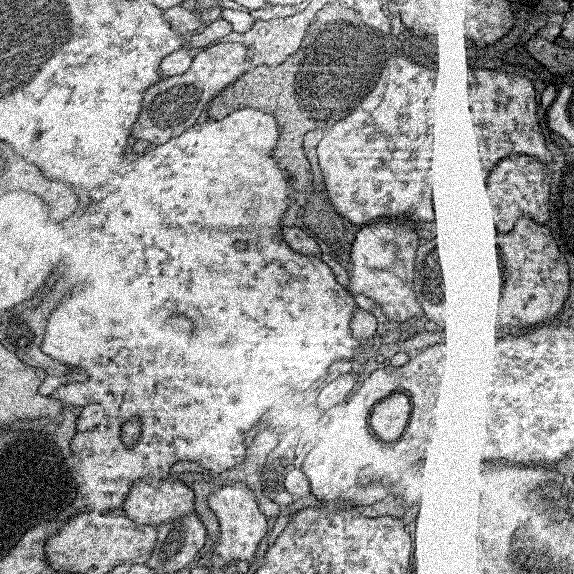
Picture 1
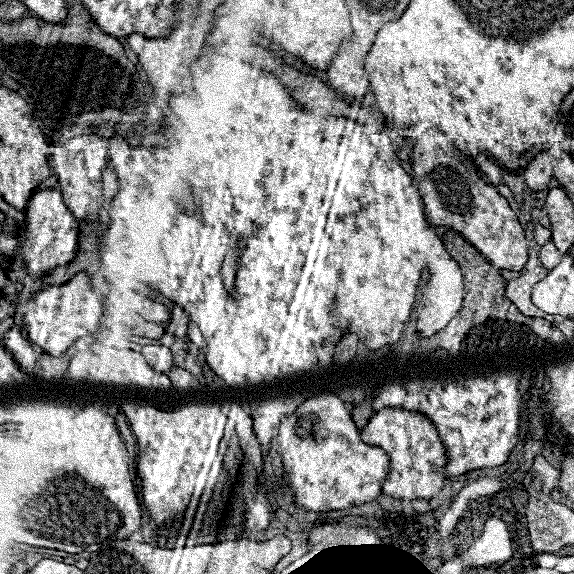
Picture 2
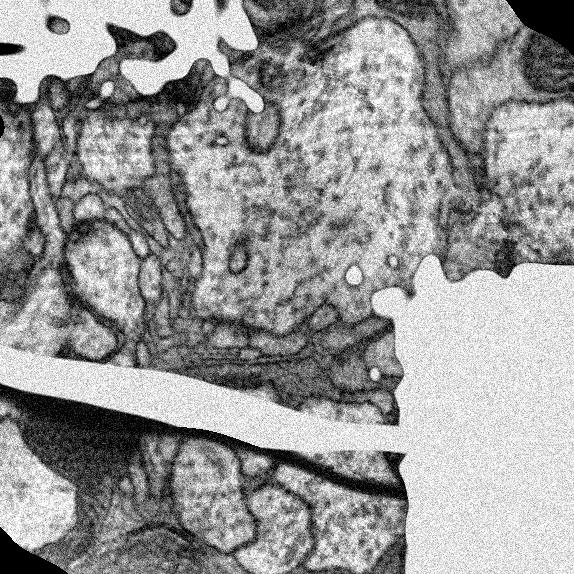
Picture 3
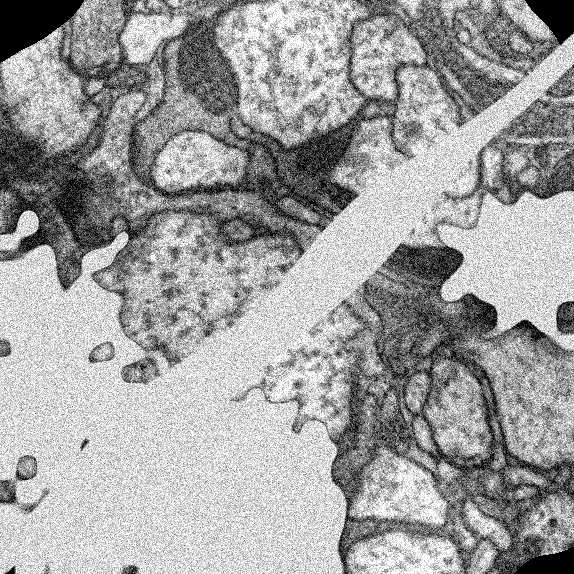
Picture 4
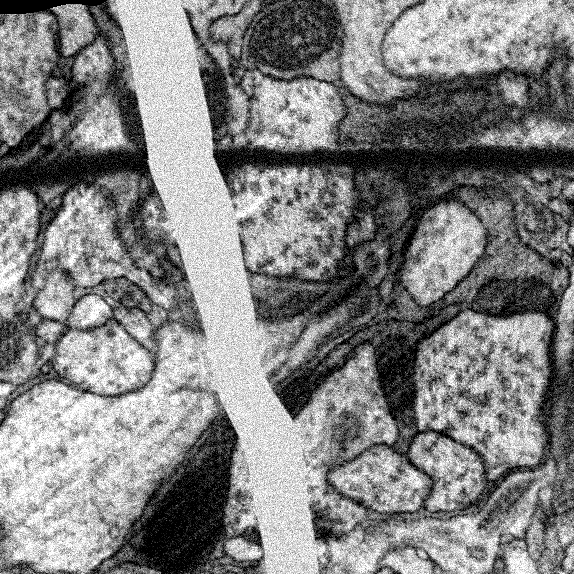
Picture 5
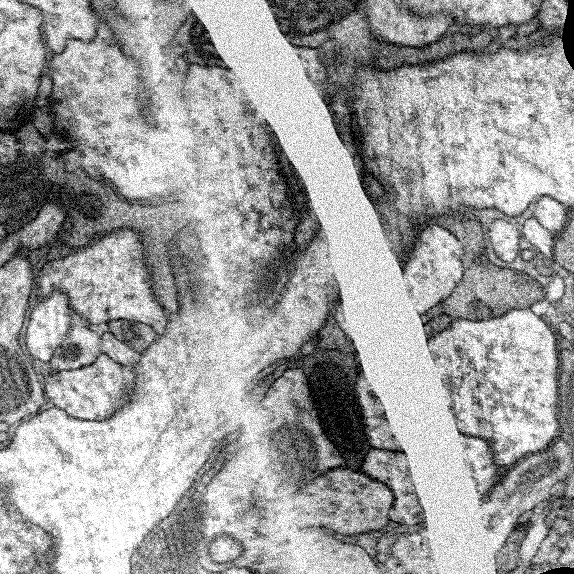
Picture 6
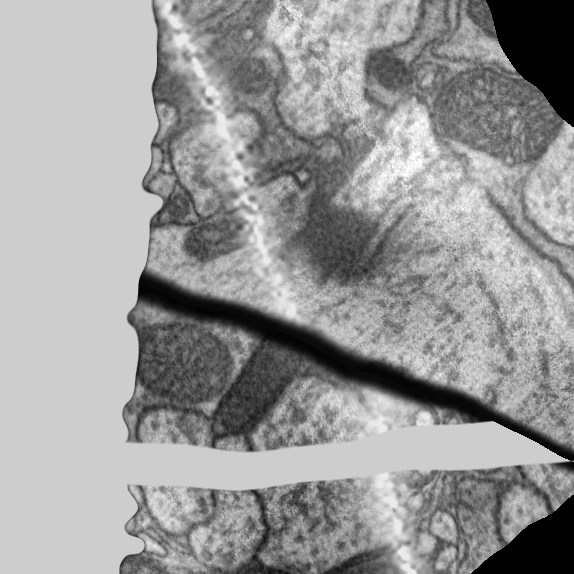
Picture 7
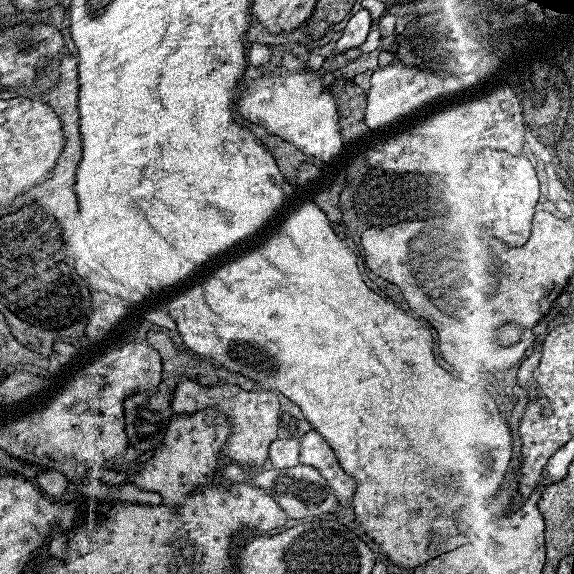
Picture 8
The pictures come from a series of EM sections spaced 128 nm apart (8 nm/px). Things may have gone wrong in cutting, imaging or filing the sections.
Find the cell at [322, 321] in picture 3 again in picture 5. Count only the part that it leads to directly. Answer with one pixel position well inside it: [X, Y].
[362, 232]

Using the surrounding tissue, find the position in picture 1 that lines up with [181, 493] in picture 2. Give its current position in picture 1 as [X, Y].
[531, 416]

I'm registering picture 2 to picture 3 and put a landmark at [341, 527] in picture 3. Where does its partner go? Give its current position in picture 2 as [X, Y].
[470, 419]

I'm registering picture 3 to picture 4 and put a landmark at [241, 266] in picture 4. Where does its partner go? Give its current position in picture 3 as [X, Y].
[315, 269]

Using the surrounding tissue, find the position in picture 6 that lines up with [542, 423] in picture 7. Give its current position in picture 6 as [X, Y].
[564, 142]

